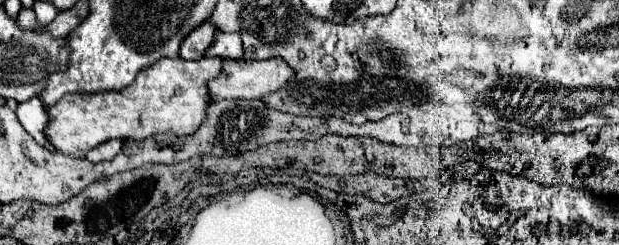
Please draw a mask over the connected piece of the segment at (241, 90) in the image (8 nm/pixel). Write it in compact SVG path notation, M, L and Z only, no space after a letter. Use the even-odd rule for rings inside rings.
M279 58L245 62L225 60L217 78L209 80L211 100L221 98L261 98L279 90L291 78L289 66Z

